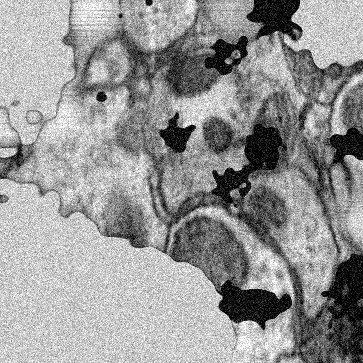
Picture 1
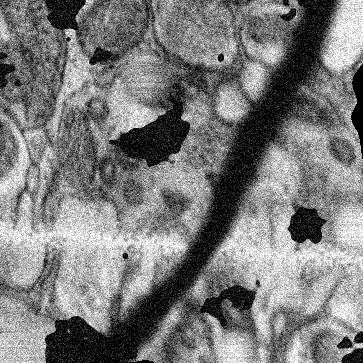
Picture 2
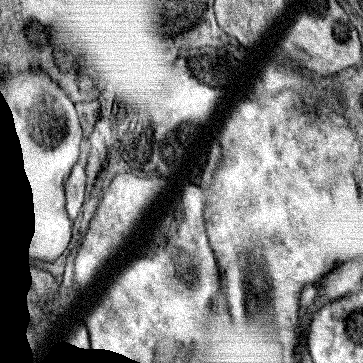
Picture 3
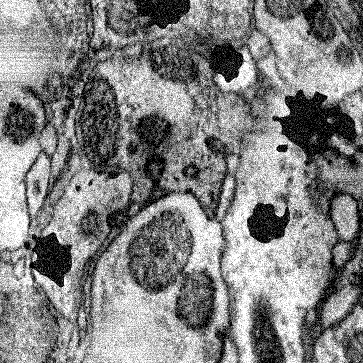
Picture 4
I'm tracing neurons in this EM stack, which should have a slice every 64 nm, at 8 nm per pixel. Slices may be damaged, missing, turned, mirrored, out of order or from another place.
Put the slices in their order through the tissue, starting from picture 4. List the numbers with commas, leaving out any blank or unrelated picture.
4, 3, 2, 1

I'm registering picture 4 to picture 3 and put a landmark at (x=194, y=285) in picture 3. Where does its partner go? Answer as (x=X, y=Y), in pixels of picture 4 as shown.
(x=205, y=316)

